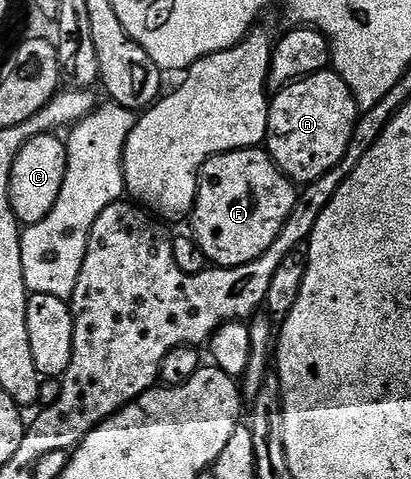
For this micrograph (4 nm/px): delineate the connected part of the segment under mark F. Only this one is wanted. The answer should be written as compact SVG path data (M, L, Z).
M244 147L240 151L224 151L207 159L200 170L200 186L196 188L196 204L192 207L191 238L206 253L209 264L218 267L241 267L260 259L266 249L278 237L286 217L296 204L297 184L277 169L267 150L260 147Z

